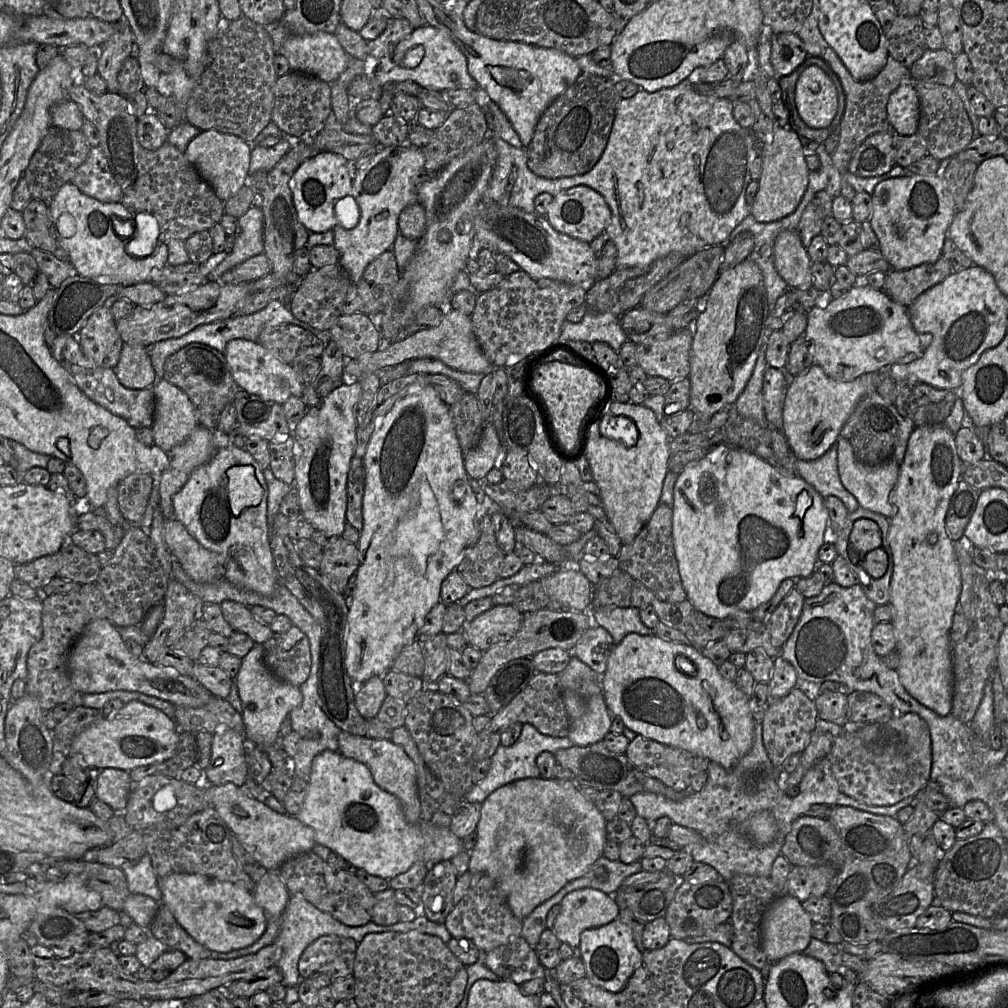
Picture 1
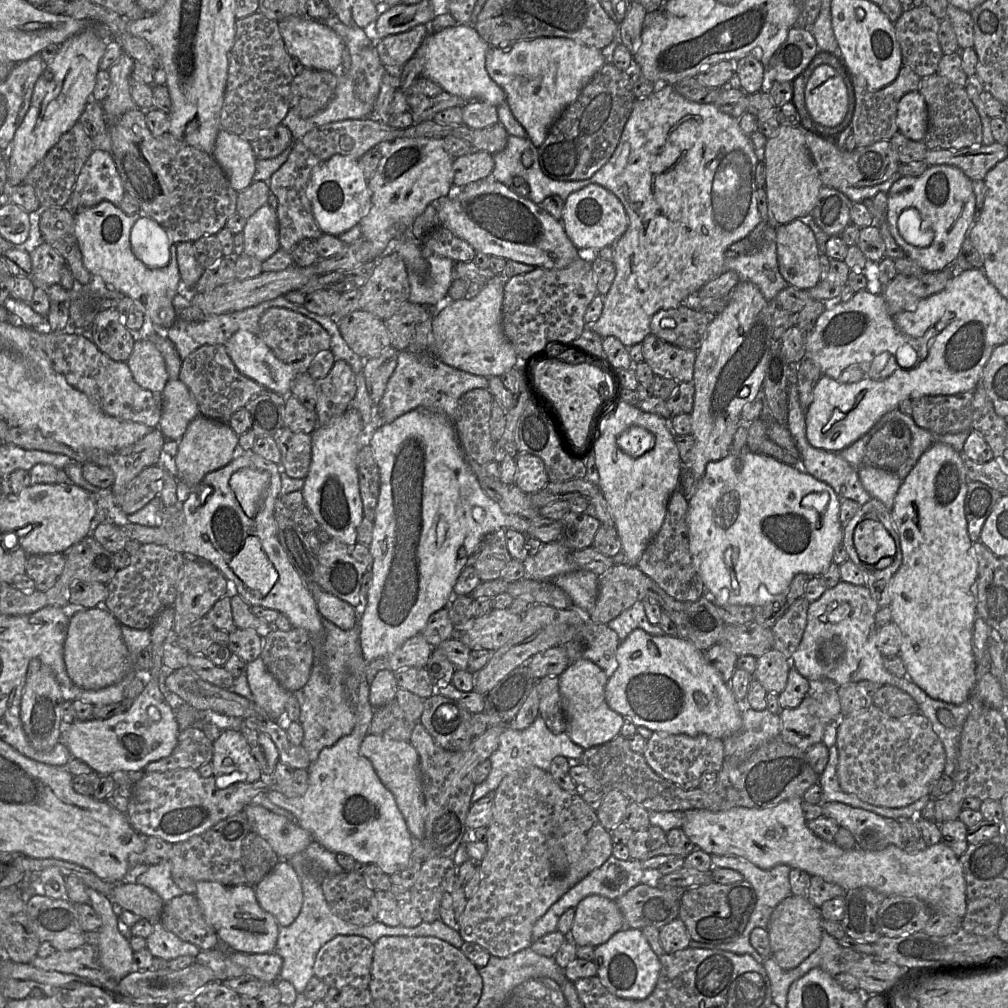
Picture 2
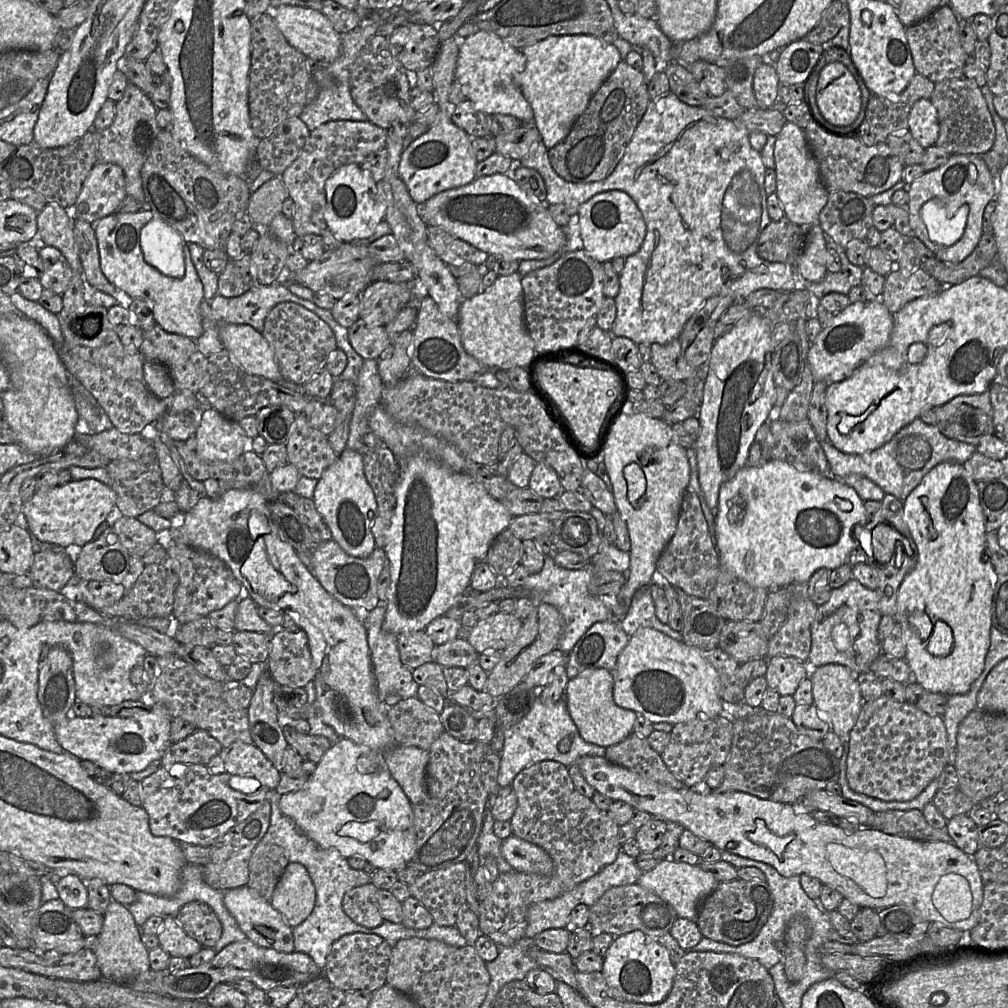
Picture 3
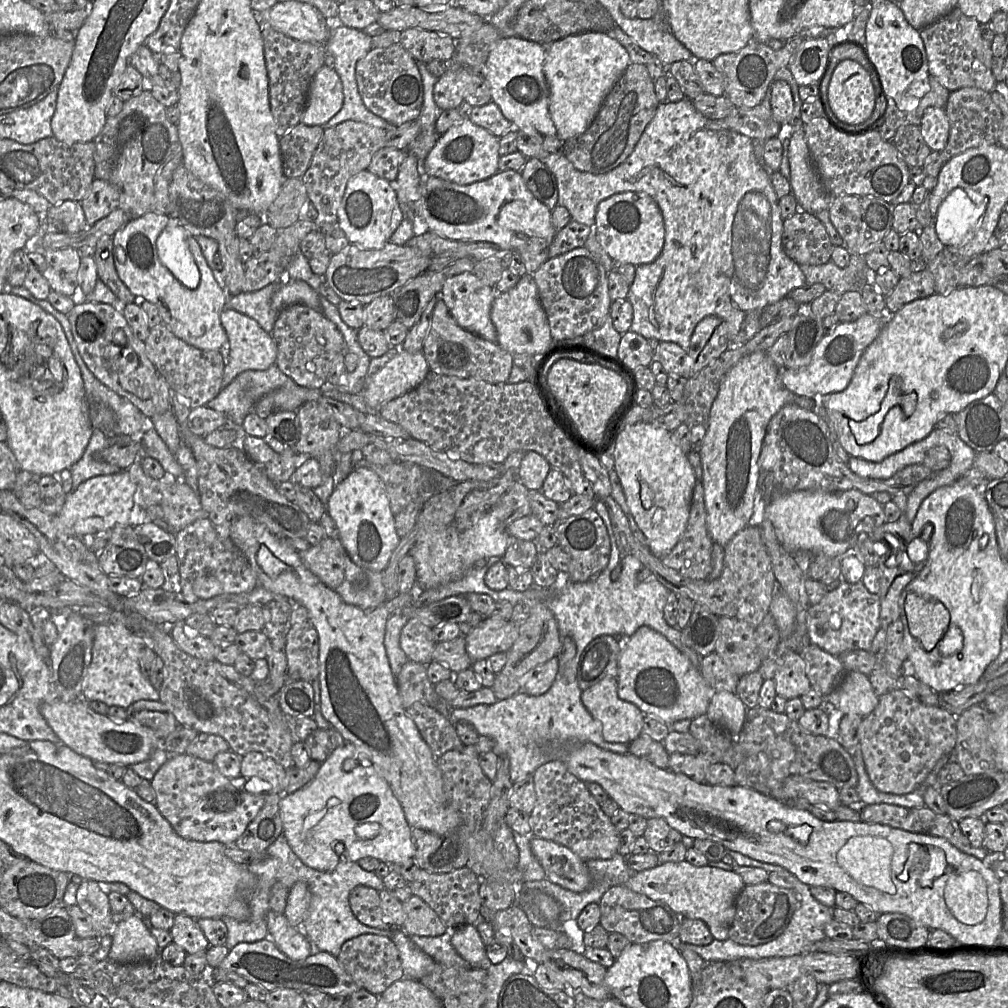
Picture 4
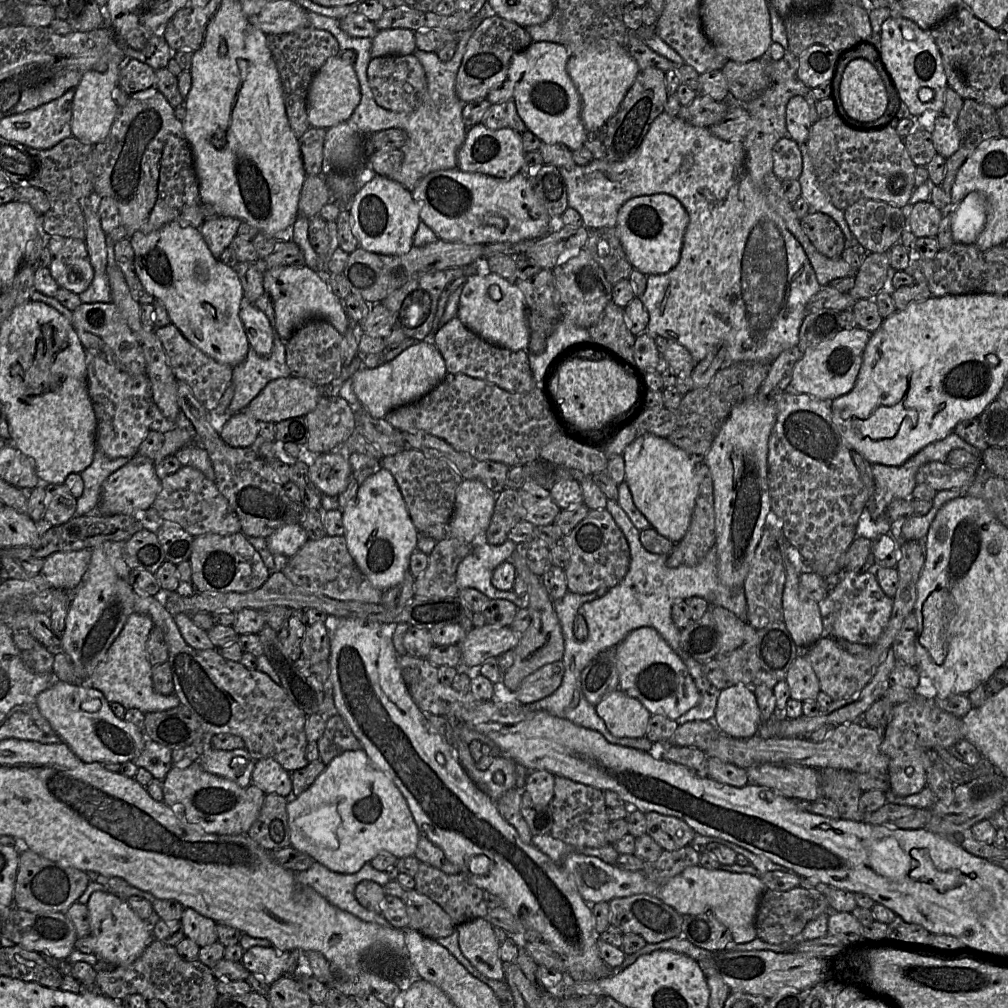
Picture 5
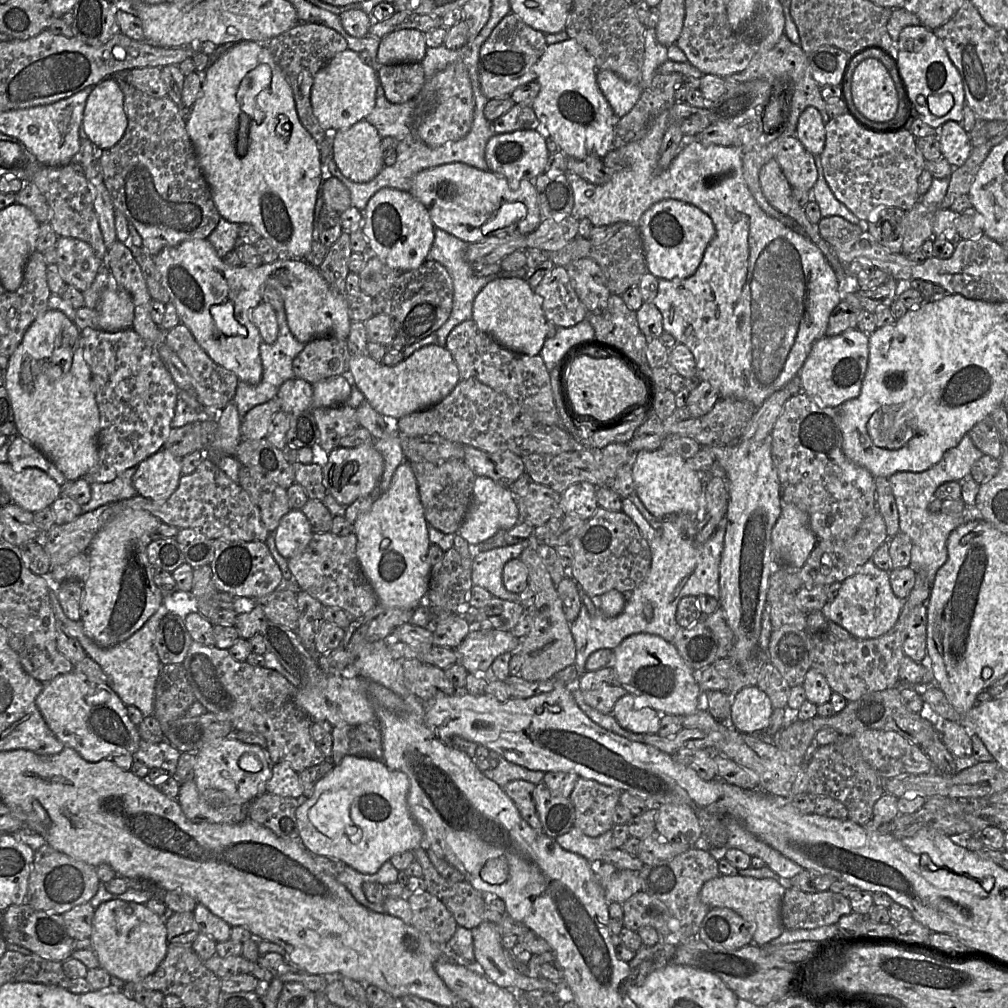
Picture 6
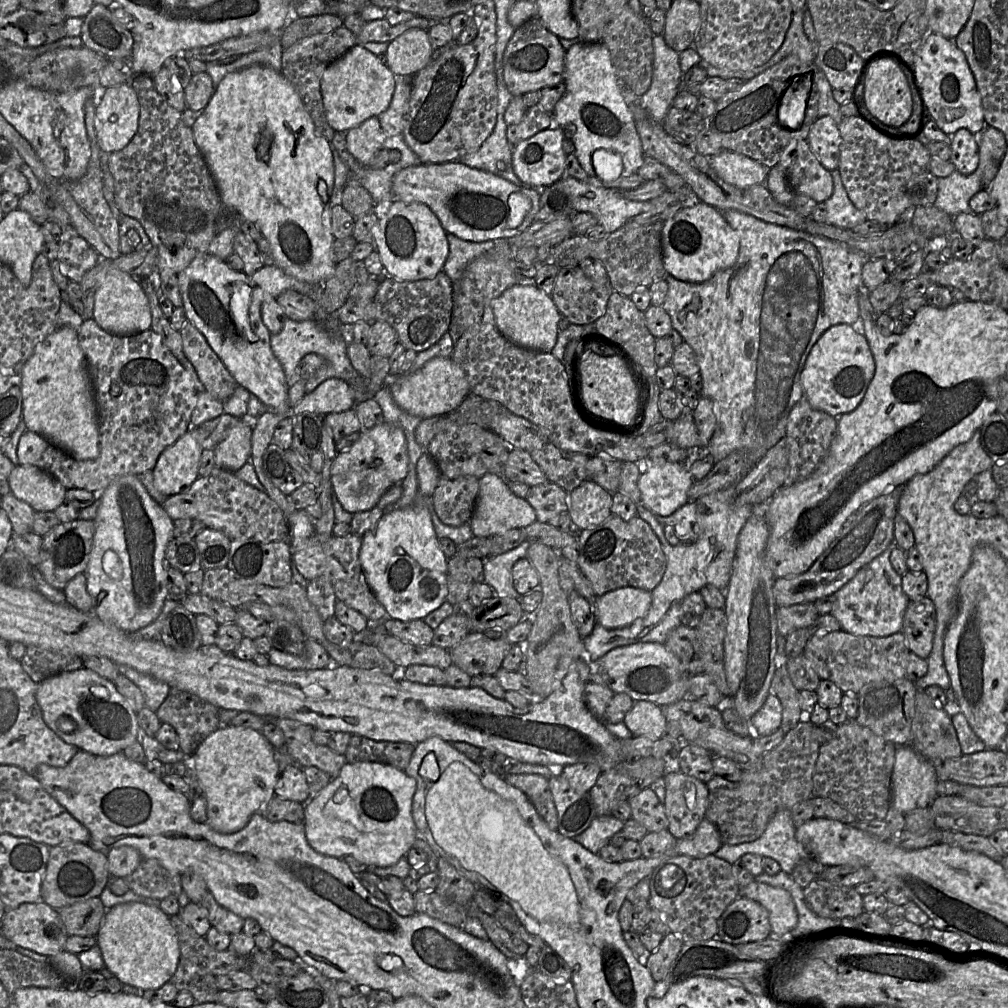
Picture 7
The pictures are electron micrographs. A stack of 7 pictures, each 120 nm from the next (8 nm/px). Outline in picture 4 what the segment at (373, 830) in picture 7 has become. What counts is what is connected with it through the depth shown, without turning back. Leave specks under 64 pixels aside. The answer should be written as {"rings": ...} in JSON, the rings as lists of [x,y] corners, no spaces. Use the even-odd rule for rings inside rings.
{"rings":[[[345,742],[321,763],[319,771],[309,784],[293,794],[283,796],[280,800],[283,835],[292,850],[313,869],[333,871],[340,860],[340,855],[335,851],[335,846],[339,843],[343,844],[344,854],[353,862],[365,857],[374,857],[382,863],[392,865],[413,859],[415,856],[412,827],[406,820],[401,803],[388,782],[364,760],[364,756],[367,756],[365,751],[351,742]],[[349,758],[357,762],[356,766],[351,770],[344,770],[343,764]]]}

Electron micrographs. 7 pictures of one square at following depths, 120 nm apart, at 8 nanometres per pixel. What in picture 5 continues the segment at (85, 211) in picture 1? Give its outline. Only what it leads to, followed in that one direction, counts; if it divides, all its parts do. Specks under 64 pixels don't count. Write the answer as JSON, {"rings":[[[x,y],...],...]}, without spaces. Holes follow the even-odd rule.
{"rings":[[[174,221],[152,232],[137,231],[129,240],[135,254],[134,266],[138,278],[149,294],[165,304],[172,324],[193,345],[214,360],[232,367],[243,362],[250,349],[240,318],[243,287],[234,268],[224,265],[213,256],[200,231]]]}

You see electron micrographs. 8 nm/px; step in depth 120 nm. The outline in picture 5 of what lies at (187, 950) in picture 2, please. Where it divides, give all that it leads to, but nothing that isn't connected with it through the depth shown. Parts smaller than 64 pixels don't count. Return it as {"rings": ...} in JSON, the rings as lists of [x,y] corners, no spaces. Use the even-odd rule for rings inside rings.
{"rings":[[[185,908],[180,921],[185,937],[193,940],[201,948],[218,942],[217,923],[193,908]]]}

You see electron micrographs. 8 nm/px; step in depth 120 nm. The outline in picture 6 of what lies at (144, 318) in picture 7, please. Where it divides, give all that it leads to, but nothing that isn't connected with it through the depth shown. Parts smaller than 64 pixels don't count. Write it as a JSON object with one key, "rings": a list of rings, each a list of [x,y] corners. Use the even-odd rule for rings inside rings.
{"rings":[[[111,278],[111,283],[102,292],[95,309],[98,313],[98,328],[106,332],[116,332],[132,328],[134,319],[134,303],[131,295],[117,286]]]}

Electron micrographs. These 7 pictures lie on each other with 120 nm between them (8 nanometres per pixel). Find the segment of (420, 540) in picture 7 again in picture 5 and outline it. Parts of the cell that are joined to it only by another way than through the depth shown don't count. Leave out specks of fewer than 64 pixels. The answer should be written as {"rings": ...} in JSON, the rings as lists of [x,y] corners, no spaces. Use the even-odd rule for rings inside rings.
{"rings":[[[380,468],[367,477],[358,487],[356,497],[342,510],[342,519],[349,553],[368,580],[382,591],[400,583],[409,571],[419,531],[392,473]]]}

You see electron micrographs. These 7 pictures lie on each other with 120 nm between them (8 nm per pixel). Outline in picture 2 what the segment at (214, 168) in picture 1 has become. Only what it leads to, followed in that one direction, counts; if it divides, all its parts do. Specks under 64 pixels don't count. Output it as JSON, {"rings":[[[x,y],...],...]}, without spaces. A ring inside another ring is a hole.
{"rings":[[[221,129],[211,155],[237,192],[243,191],[253,182],[257,158],[248,140]]]}

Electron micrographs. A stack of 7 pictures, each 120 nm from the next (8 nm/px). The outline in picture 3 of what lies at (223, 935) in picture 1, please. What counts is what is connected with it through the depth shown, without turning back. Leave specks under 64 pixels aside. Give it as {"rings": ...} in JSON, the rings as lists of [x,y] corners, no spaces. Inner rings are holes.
{"rings":[[[242,886],[226,890],[224,904],[248,940],[280,953],[295,952],[293,928],[287,924],[282,914],[273,908],[270,902],[266,901],[255,889]]]}

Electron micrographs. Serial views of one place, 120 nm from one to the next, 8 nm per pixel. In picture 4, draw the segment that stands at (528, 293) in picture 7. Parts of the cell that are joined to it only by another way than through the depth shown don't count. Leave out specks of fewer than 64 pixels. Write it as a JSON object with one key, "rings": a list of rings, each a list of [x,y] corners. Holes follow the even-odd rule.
{"rings":[[[472,272],[445,280],[439,292],[456,323],[482,339],[497,343],[497,331],[491,320],[491,307],[499,292],[483,283]]]}

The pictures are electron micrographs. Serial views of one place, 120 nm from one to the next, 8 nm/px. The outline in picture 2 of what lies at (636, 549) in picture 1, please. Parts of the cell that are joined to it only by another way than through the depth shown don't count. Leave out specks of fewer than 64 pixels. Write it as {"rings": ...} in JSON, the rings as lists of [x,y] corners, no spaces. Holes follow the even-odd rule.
{"rings":[[[676,490],[669,500],[667,514],[660,531],[650,542],[636,565],[669,596],[681,602],[695,602],[706,596],[704,584],[689,548],[689,530],[686,519],[688,507],[688,499],[682,490]]]}

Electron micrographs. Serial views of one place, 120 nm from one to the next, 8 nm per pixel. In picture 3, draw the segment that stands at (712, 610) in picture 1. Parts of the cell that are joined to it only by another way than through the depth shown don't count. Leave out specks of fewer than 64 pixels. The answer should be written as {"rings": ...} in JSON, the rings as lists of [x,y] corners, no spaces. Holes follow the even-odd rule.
{"rings":[[[770,459],[759,466],[748,464],[740,469],[736,475],[727,482],[724,482],[719,489],[718,505],[715,512],[714,543],[719,555],[720,568],[731,572],[736,578],[754,587],[761,587],[767,590],[779,589],[791,584],[807,582],[809,578],[819,569],[836,569],[846,563],[848,554],[858,544],[853,536],[853,528],[865,524],[871,517],[867,516],[864,501],[857,492],[847,486],[838,478],[827,478],[810,471],[799,470],[792,464],[781,460]]]}

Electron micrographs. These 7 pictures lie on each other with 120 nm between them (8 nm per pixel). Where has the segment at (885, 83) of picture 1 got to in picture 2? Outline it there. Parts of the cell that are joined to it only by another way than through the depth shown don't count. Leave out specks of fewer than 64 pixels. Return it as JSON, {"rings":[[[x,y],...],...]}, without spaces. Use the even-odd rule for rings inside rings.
{"rings":[[[903,65],[897,78],[891,84],[880,90],[871,91],[866,87],[863,78],[853,76],[850,73],[849,75],[854,88],[855,107],[850,124],[838,134],[841,135],[837,142],[838,146],[841,146],[846,138],[847,150],[863,148],[883,140],[889,141],[899,132],[896,122],[898,103],[905,94],[919,91],[921,77]]]}

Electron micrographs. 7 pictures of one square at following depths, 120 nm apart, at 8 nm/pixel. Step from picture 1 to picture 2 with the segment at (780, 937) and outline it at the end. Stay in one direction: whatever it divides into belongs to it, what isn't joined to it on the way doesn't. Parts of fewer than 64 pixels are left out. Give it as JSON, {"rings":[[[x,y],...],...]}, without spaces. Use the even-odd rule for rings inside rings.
{"rings":[[[792,894],[776,906],[766,929],[772,958],[782,969],[796,968],[818,948],[822,935],[821,919],[818,908],[807,897]]]}

